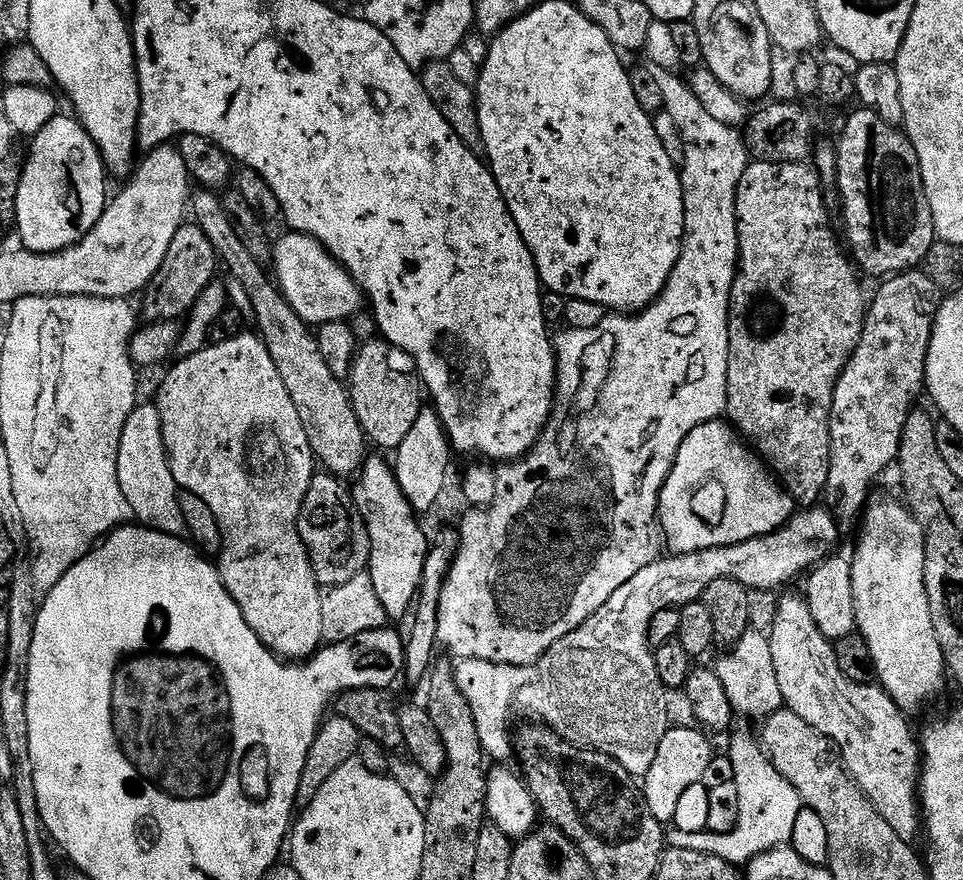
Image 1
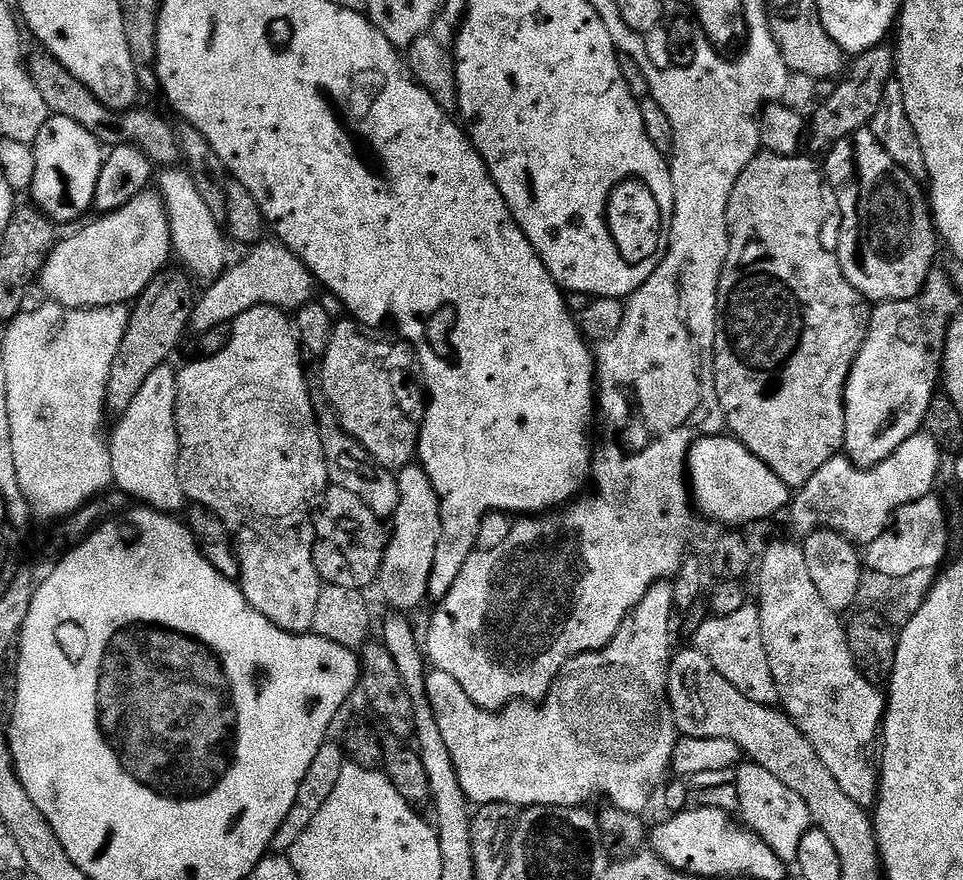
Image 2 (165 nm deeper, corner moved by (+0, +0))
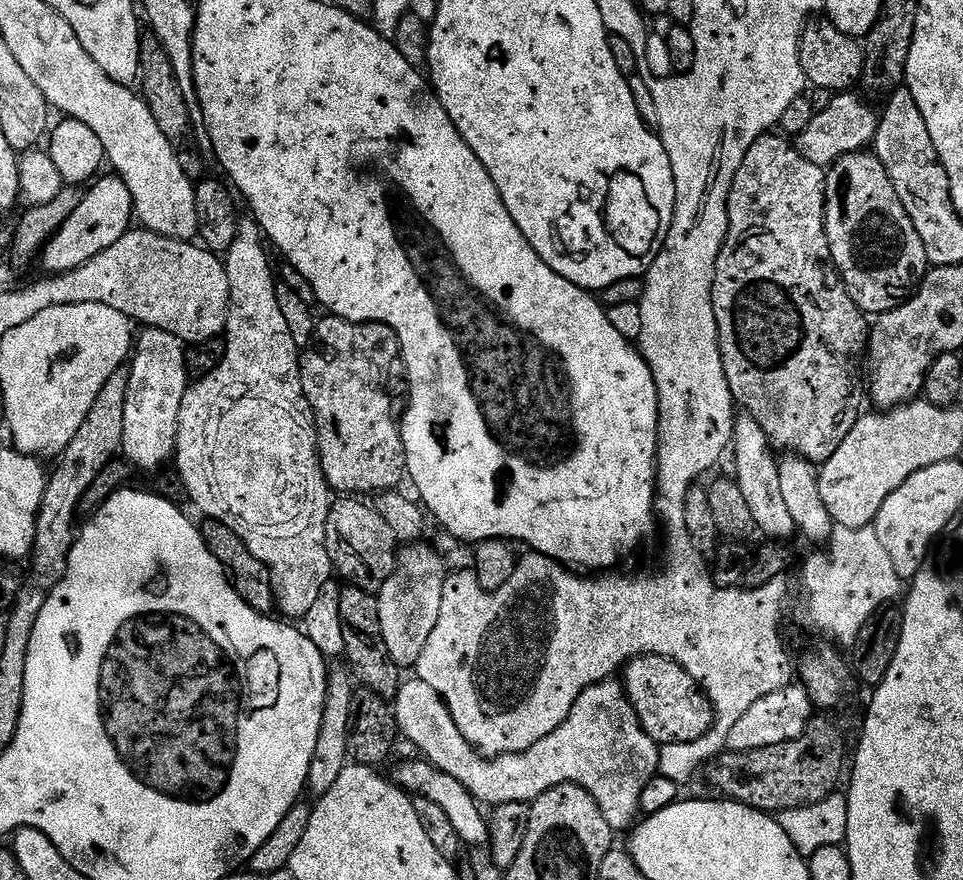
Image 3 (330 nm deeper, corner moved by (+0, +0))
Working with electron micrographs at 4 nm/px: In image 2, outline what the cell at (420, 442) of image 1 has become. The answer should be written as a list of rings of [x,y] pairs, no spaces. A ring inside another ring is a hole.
[[[419,466],[401,468],[398,482],[398,510],[390,520],[390,539],[380,567],[378,589],[389,604],[389,609],[400,614],[412,611],[428,600],[430,574],[434,570],[434,554],[438,551],[442,538],[442,514],[440,499],[430,482],[430,478]]]

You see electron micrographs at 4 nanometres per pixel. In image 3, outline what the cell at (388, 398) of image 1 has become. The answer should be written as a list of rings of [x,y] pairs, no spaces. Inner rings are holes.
[[[331,314],[325,315],[325,320],[321,319],[317,323],[314,339],[303,349],[300,358],[300,377],[302,378],[302,390],[304,397],[310,402],[312,413],[316,415],[316,433],[320,439],[320,465],[324,471],[324,476],[328,480],[328,487],[336,494],[364,494],[360,492],[390,492],[401,487],[400,483],[406,480],[406,465],[404,463],[404,439],[400,437],[400,424],[398,416],[392,413],[392,400],[388,397],[388,392],[384,389],[384,383],[388,380],[388,367],[392,363],[397,363],[401,355],[400,343],[396,340],[396,333],[387,328],[384,324],[355,324],[349,320],[343,320],[341,316]]]

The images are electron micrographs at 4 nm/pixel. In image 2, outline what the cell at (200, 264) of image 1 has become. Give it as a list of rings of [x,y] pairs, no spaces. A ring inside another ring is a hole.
[[[165,270],[155,276],[147,290],[131,305],[126,334],[122,338],[122,346],[118,346],[118,358],[114,358],[114,366],[110,366],[109,413],[122,413],[126,406],[130,406],[130,402],[134,402],[138,390],[142,390],[146,383],[146,378],[150,378],[154,370],[165,367],[171,361],[168,359],[175,354],[180,339],[181,344],[185,339],[184,331],[189,331],[194,307],[193,281],[184,272],[185,277],[180,272],[172,271]]]

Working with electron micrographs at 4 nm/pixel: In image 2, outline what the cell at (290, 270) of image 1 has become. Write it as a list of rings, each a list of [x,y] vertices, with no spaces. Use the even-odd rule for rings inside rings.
[[[261,242],[251,249],[252,252],[245,260],[240,260],[228,266],[216,280],[207,285],[204,293],[199,293],[195,301],[190,328],[193,333],[205,332],[219,324],[231,324],[239,318],[243,312],[251,308],[257,308],[263,304],[269,304],[271,308],[282,308],[285,310],[299,310],[313,299],[312,288],[314,289],[314,277],[312,271],[294,255],[290,249],[279,242]]]

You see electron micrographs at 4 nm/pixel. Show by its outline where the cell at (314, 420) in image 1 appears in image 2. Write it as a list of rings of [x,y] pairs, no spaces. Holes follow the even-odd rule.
[[[324,406],[319,409],[318,423],[322,438],[322,454],[326,458],[326,470],[333,488],[350,490],[350,494],[362,498],[370,510],[381,518],[391,518],[398,510],[398,482],[397,473],[384,468],[355,438],[338,422],[335,412]]]

